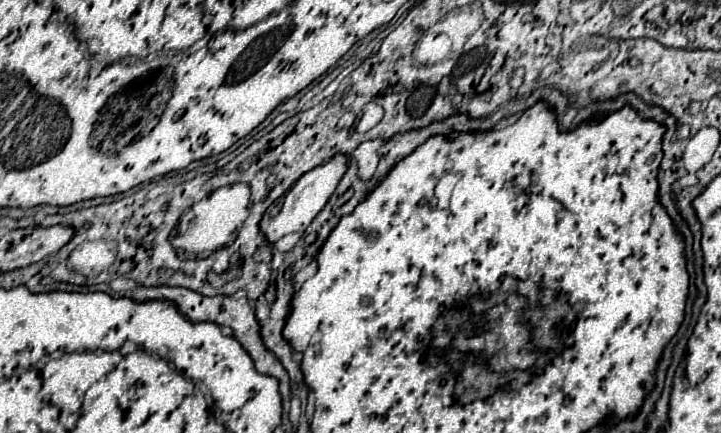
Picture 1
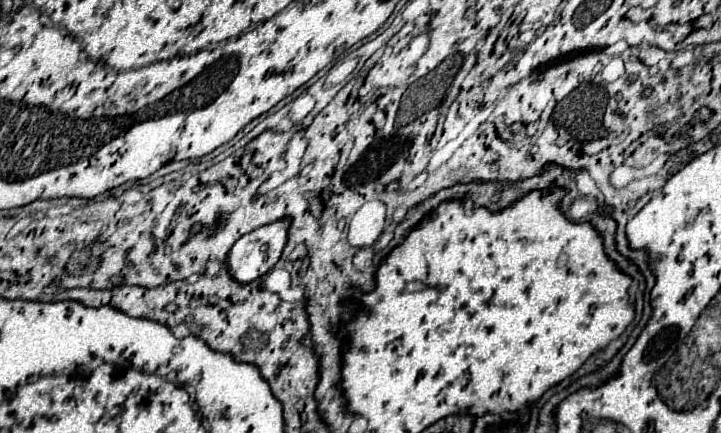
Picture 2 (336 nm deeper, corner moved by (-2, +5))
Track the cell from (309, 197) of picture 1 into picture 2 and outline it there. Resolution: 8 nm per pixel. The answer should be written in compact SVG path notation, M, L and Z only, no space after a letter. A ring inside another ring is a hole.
M281 218L243 234L229 250L229 274L241 284L253 282L267 274L281 258L281 252L287 244L289 226L291 218Z

